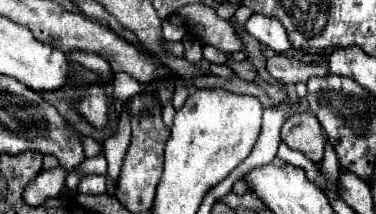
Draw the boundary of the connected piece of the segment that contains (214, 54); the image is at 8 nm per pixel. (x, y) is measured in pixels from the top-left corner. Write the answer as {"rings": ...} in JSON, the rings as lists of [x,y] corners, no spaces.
{"rings":[[[203,45],[203,57],[211,63],[217,63],[217,65],[223,65],[227,61],[225,53],[221,53],[219,49],[213,49],[211,45]]]}

